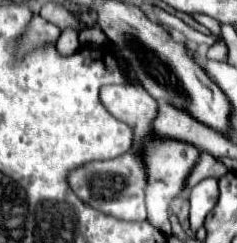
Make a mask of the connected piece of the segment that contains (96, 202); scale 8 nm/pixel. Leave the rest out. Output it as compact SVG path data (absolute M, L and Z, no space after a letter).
M131 148L127 154L113 158L113 160L103 160L103 162L87 162L75 170L69 172L67 182L71 190L91 208L113 216L117 220L145 220L145 170L143 162L137 154L135 148Z

